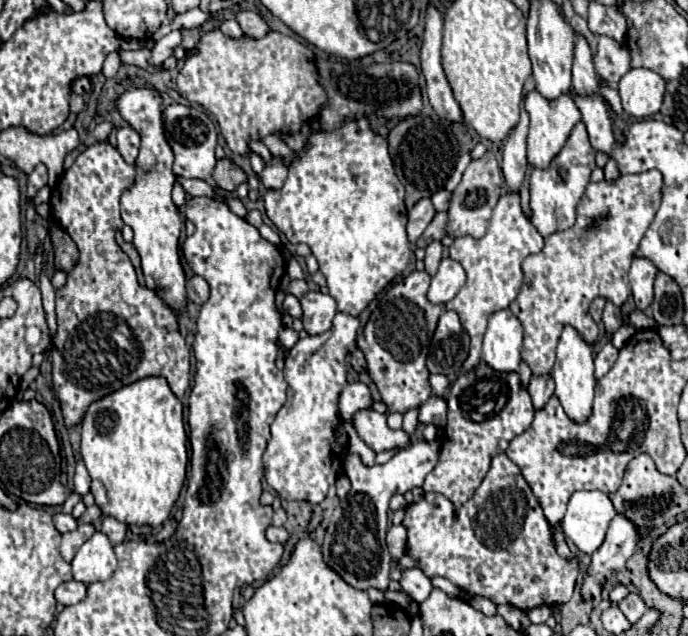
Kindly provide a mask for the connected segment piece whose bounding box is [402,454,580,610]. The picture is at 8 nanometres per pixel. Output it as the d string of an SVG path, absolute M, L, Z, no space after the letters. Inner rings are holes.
M506 454L494 456L480 488L466 504L462 504L460 510L456 510L456 506L450 504L446 496L428 492L420 502L414 502L406 508L402 524L408 530L406 554L420 560L418 568L426 576L444 576L470 596L484 596L494 604L512 604L520 610L566 604L572 598L580 576L580 558L576 554L572 554L572 558L562 558L556 552L550 534L550 522L546 520L538 498L524 480L520 468Z

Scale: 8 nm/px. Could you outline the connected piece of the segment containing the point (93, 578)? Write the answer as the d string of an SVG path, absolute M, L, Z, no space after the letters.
M96 532L90 540L86 540L72 560L74 580L92 584L98 580L106 580L116 570L114 548L104 532Z

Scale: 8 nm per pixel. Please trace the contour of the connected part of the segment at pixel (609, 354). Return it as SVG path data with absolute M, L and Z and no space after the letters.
M608 342L608 344L596 354L596 358L594 358L596 378L602 378L602 376L612 368L612 364L616 362L616 358L618 358L618 350Z

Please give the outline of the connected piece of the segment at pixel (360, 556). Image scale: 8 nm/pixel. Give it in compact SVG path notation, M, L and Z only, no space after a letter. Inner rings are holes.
M416 440L408 448L396 452L390 462L386 464L376 464L376 466L366 466L362 464L358 454L348 454L344 462L344 470L348 480L352 482L352 490L346 496L344 502L334 510L324 544L322 544L322 554L324 560L330 568L334 568L350 586L358 590L366 590L370 586L380 588L386 592L386 600L392 604L398 604L400 608L408 610L412 604L410 596L404 590L398 592L388 592L388 572L390 572L390 552L386 544L386 528L389 528L388 511L390 498L394 494L404 494L416 486L424 484L424 478L436 468L440 456L440 444L438 440L426 442L426 440Z

